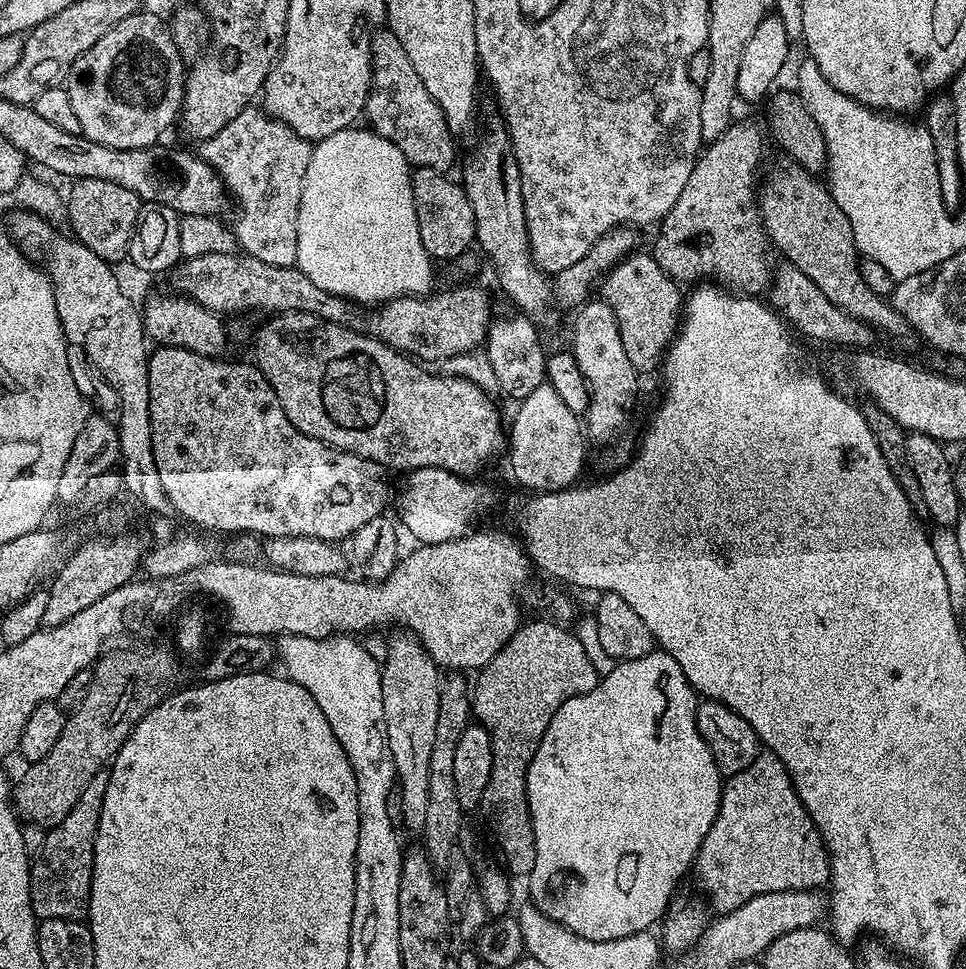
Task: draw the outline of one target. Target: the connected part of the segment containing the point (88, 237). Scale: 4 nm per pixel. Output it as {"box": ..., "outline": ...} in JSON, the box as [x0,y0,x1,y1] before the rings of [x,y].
{"box":[66,178,142,266],"outline":[[[102,178],[78,180],[71,186],[73,188],[69,190],[68,196],[66,192],[66,212],[68,208],[68,224],[72,227],[71,235],[83,242],[90,250],[94,250],[94,254],[98,254],[98,258],[102,258],[107,264],[116,266],[119,265],[119,260],[127,261],[128,247],[132,241],[132,235],[136,233],[136,224],[140,221],[142,211],[140,197],[135,192],[126,190],[126,186],[118,186],[118,182],[106,182]]]}

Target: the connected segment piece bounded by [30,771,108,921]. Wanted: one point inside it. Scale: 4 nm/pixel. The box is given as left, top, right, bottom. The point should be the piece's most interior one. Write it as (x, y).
(61, 880)

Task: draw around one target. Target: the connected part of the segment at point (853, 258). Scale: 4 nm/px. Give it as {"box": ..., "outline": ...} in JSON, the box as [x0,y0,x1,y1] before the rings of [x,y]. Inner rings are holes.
{"box":[758,163,911,336],"outline":[[[785,163],[765,180],[763,177],[758,188],[760,217],[775,251],[779,255],[781,252],[787,263],[802,270],[802,274],[806,274],[806,278],[810,278],[810,282],[814,282],[814,286],[834,302],[834,306],[846,310],[846,314],[866,322],[881,335],[910,336],[911,328],[898,310],[894,310],[885,297],[874,294],[874,290],[866,286],[860,273],[861,257],[850,230],[850,218],[846,218],[842,206],[832,200],[829,185],[798,163]]]}

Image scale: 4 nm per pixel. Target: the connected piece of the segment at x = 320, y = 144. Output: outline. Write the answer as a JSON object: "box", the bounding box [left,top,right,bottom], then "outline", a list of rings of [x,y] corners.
{"box":[295,126,434,306],"outline":[[[353,126],[346,130],[338,130],[338,134],[330,134],[330,138],[315,141],[310,154],[310,166],[306,166],[306,178],[302,186],[302,202],[298,206],[298,254],[295,267],[300,269],[318,290],[326,290],[330,294],[350,300],[357,306],[379,306],[387,300],[397,300],[403,296],[427,296],[433,291],[432,267],[434,261],[429,256],[426,246],[422,246],[422,234],[418,234],[418,214],[416,213],[416,195],[412,189],[413,165],[408,159],[386,138],[382,138],[371,127]]]}

